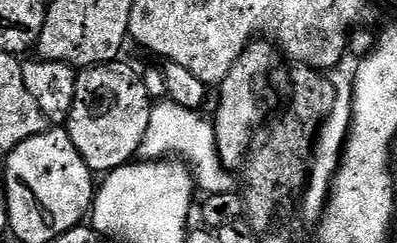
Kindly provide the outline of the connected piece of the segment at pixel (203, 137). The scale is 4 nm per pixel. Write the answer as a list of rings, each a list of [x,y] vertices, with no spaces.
[[[168,99],[158,100],[151,111],[151,123],[147,123],[147,135],[143,135],[140,156],[146,161],[160,162],[162,159],[180,159],[188,166],[198,190],[202,194],[234,192],[234,174],[225,170],[219,159],[215,143],[213,122],[200,112],[179,107],[179,103]]]

